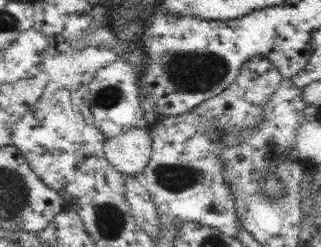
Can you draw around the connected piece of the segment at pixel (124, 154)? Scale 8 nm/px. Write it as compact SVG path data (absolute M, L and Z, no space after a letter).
M145 124L108 137L104 144L106 160L123 176L137 177L150 161L151 143L150 127Z

